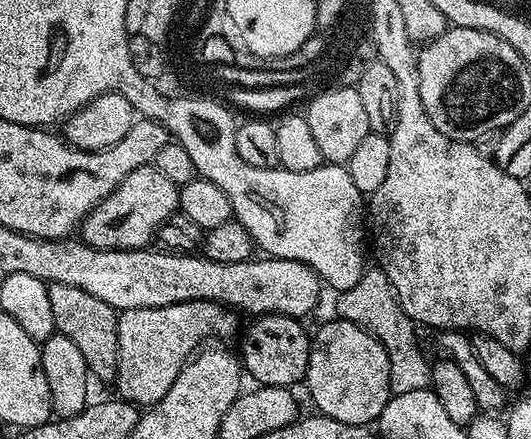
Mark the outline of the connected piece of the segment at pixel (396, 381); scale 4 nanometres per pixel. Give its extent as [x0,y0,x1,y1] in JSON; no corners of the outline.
[337,267,431,394]

